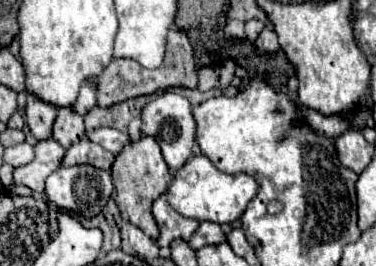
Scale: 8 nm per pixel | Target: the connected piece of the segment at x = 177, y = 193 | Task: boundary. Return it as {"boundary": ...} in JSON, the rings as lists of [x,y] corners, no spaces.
{"boundary":[[[194,156],[174,174],[166,190],[166,198],[168,204],[182,216],[194,218],[198,222],[210,220],[216,224],[224,224],[224,222],[230,224],[242,216],[242,212],[246,210],[248,202],[256,196],[256,192],[258,192],[258,184],[252,176],[224,174],[206,156]]]}

